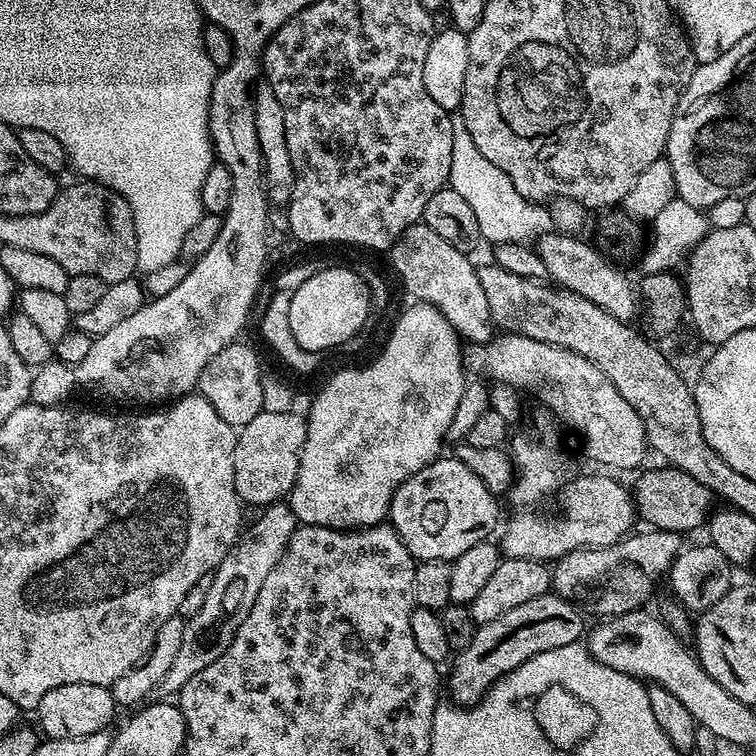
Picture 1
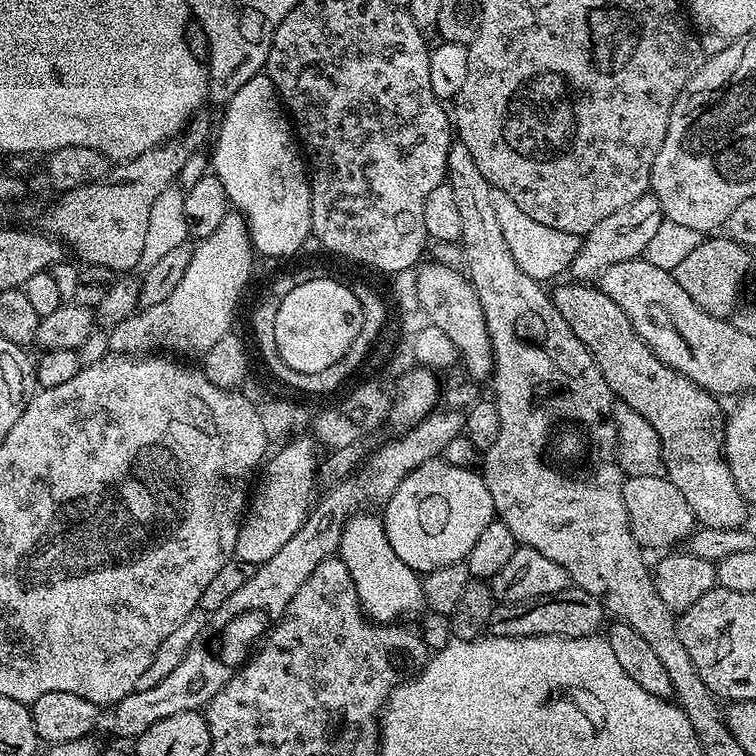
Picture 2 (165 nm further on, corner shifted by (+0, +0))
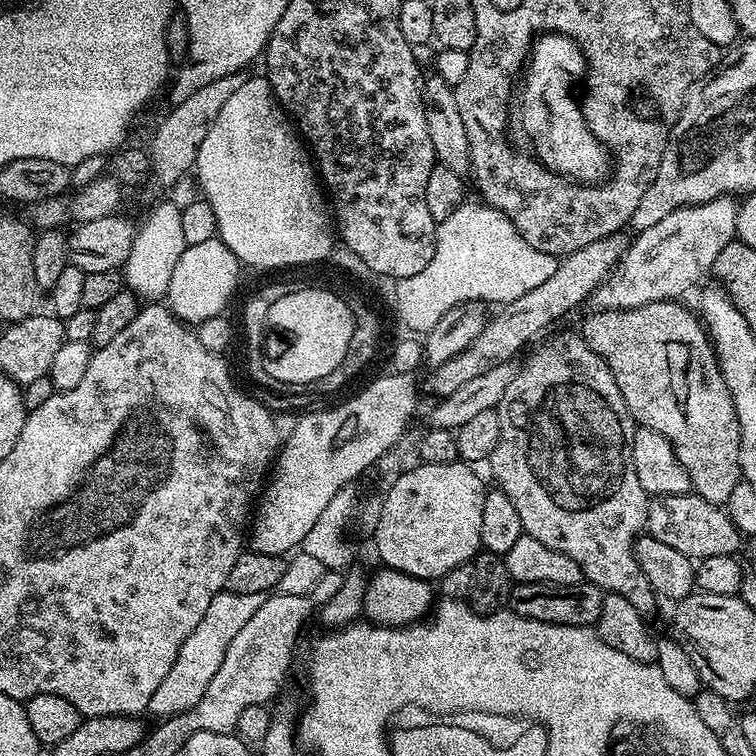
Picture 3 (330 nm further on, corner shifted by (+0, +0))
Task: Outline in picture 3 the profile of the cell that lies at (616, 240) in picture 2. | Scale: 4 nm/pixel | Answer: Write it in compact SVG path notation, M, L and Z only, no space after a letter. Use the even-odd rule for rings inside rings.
M618 231L613 236L598 238L598 242L590 242L590 246L582 246L582 250L574 250L574 254L563 257L557 263L554 274L550 274L550 278L546 278L542 286L522 294L522 298L514 298L514 302L503 305L497 311L500 313L497 316L495 313L489 319L484 329L478 334L478 338L474 338L474 342L470 342L470 346L466 346L462 354L450 358L444 364L435 365L431 369L432 373L428 376L428 388L433 392L434 397L443 398L454 394L478 374L483 374L499 364L515 361L537 339L535 336L539 332L546 331L555 320L560 320L567 312L574 311L580 303L584 304L591 293L616 268L624 252L629 248L629 237L626 238L624 235L623 231Z

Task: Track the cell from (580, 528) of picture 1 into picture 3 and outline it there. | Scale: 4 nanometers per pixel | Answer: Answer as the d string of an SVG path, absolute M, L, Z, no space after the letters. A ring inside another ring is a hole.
M691 491L680 496L658 496L648 505L647 535L666 542L673 550L691 556L693 561L714 558L714 554L736 556L742 548L742 533L736 529L727 511L719 504L706 502L706 498Z

